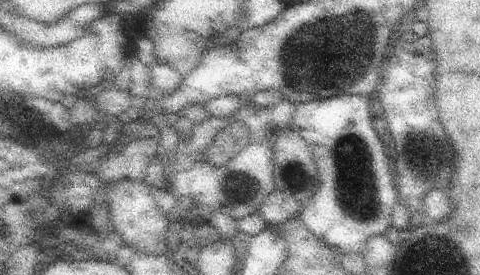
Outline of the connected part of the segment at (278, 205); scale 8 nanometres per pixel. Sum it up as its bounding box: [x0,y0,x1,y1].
[259,189,301,225]

